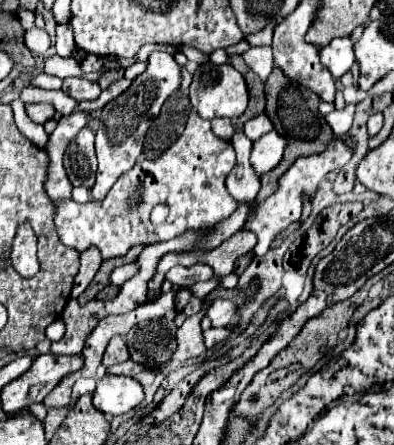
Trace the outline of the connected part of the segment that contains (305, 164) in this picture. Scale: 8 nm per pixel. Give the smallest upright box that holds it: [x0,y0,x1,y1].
[247,139,353,257]

